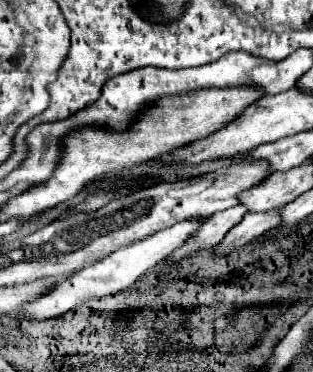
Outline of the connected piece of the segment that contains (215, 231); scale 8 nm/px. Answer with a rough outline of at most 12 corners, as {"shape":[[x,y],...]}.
{"shape":[[249,210],[213,214],[169,260],[181,260],[225,238]]}

